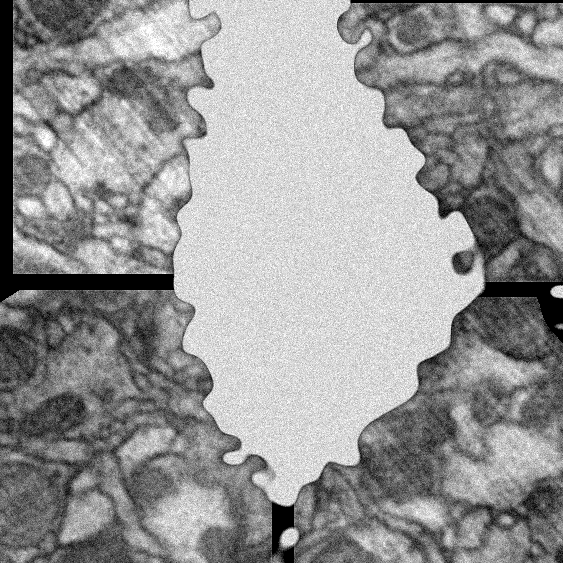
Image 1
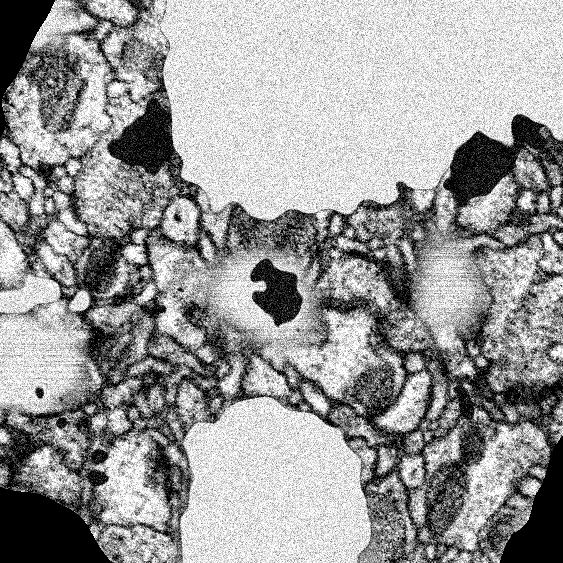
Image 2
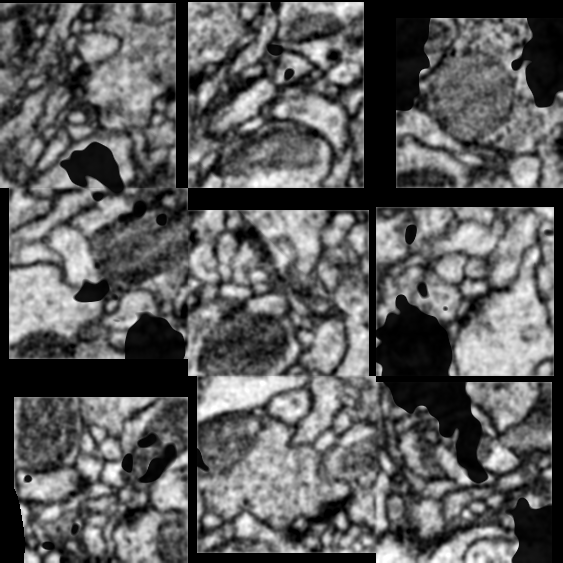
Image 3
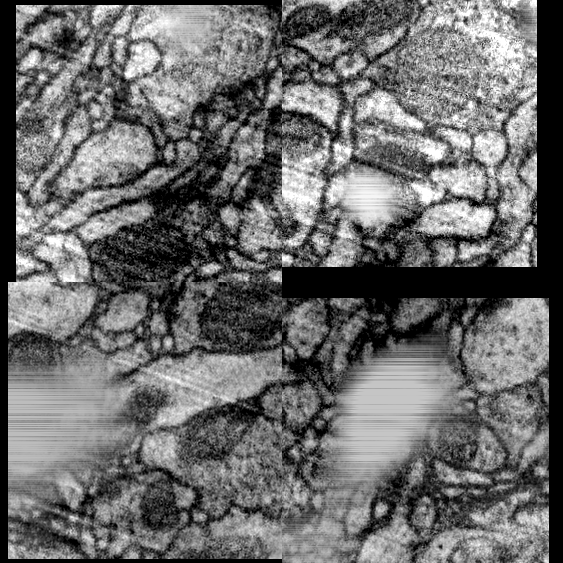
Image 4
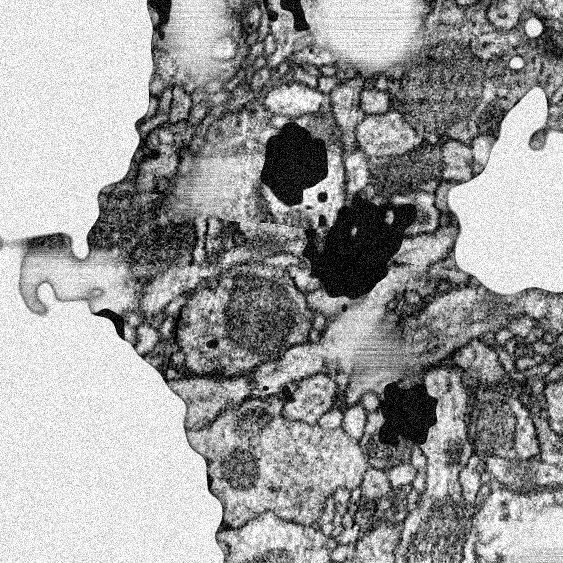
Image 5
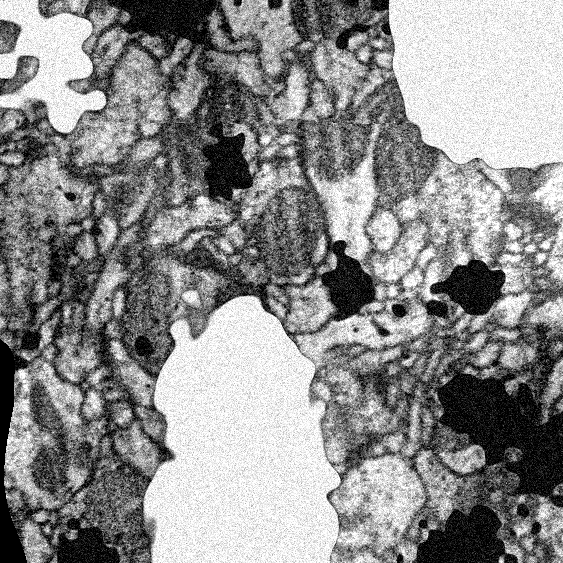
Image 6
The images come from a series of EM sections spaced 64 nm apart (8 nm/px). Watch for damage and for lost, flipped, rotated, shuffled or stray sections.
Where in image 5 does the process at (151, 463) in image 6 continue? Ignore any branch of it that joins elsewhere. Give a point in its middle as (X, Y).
(390, 135)

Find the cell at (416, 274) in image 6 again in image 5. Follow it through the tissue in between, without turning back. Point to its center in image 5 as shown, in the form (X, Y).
(354, 418)

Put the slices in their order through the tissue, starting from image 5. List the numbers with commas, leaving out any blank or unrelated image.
5, 1, 2, 4, 3, 6

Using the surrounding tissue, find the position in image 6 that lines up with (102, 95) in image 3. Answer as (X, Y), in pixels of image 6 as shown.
(53, 174)

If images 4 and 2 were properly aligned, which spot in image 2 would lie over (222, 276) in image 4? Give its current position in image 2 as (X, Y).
(326, 220)

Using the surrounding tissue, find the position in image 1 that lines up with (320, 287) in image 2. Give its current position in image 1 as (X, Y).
(263, 533)

